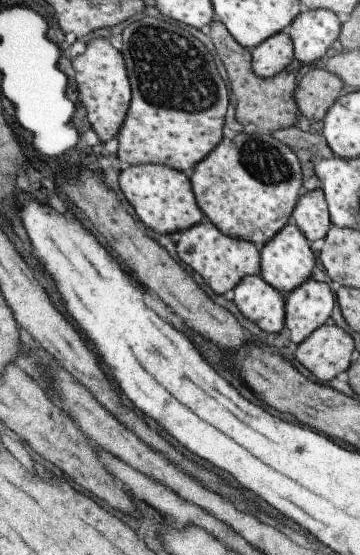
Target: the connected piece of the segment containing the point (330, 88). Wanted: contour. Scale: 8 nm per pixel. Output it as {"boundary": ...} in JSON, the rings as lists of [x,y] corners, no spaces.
{"boundary":[[[326,69],[309,70],[294,93],[298,110],[310,121],[322,121],[328,109],[340,99],[344,81]]]}

